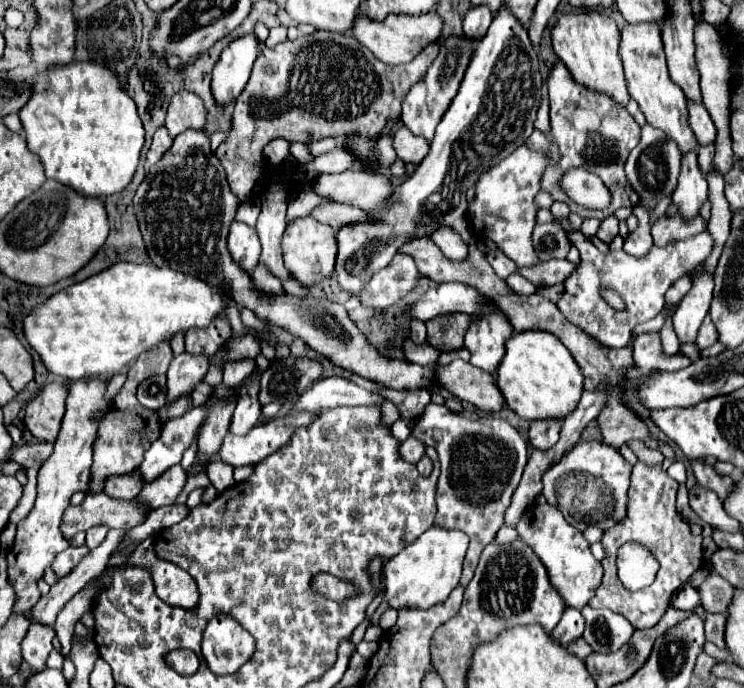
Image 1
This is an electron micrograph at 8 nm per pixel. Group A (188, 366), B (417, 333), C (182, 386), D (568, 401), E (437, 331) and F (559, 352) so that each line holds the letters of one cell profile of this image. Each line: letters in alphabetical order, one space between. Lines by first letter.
A C
B
D F
E

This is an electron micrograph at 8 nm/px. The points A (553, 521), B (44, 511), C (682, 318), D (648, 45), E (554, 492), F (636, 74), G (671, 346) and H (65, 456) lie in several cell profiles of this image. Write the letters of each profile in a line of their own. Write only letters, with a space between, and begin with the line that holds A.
A
B H
C
D F
E
G

